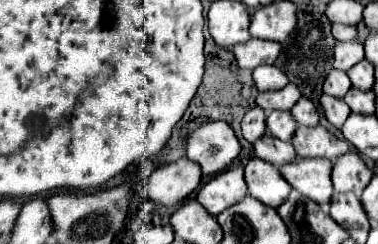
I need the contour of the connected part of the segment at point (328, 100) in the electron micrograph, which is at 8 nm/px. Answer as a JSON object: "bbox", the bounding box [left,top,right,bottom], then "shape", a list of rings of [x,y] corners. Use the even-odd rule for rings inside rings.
{"bbox":[320,95,350,127],"shape":[[[322,95],[320,97],[320,105],[324,109],[324,115],[326,119],[334,125],[334,127],[342,127],[342,123],[346,121],[346,117],[350,115],[350,107],[338,99],[338,97],[332,97],[332,95]]]}

